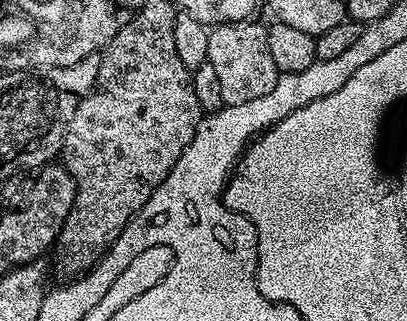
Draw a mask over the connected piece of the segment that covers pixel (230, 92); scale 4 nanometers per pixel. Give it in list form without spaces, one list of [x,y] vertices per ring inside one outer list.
[[[249,19],[232,24],[217,24],[209,31],[207,63],[213,66],[219,77],[224,104],[249,102],[253,98],[261,98],[261,94],[269,94],[269,90],[277,86],[280,72],[269,54],[267,28],[255,23],[254,19]]]

